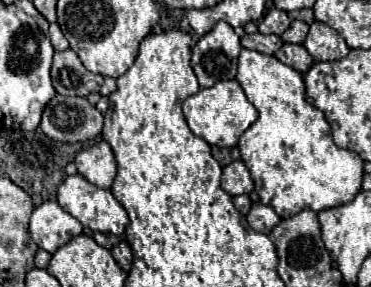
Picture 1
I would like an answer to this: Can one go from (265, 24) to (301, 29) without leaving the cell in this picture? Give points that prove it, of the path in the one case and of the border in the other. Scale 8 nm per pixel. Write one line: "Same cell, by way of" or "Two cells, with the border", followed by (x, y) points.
Two cells, with the border (281, 37), (285, 33), (285, 30), (287, 30), (287, 28), (289, 28), (289, 26), (291, 25), (292, 19)

